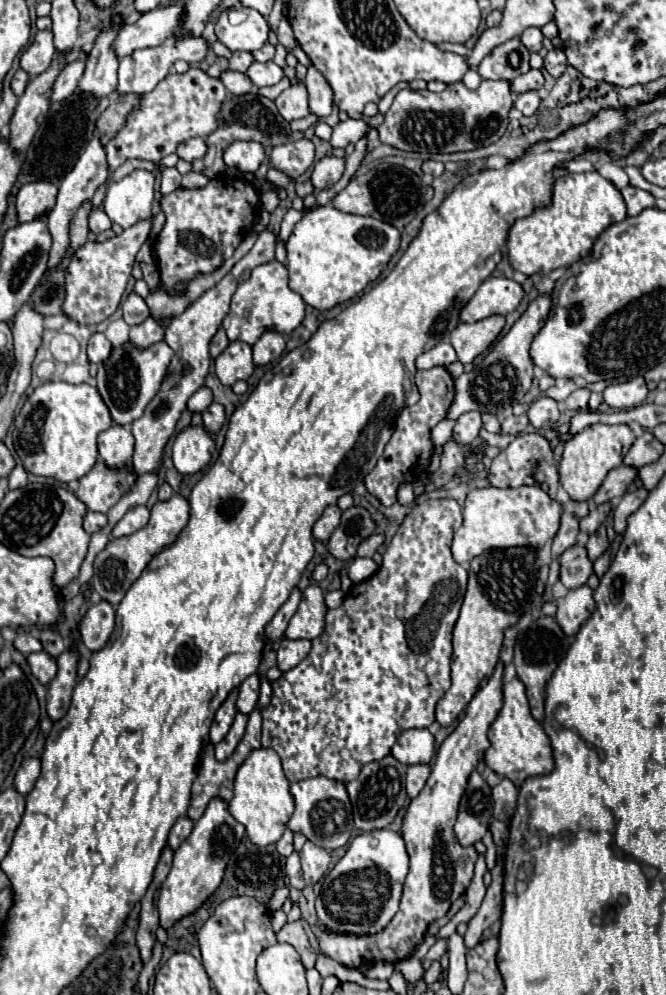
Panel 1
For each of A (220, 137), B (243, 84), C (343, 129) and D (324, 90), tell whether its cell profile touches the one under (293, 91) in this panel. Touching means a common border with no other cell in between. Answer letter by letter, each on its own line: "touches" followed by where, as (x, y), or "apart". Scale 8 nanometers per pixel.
A: touches (280, 113)
B: apart
C: apart
D: touches (307, 96)

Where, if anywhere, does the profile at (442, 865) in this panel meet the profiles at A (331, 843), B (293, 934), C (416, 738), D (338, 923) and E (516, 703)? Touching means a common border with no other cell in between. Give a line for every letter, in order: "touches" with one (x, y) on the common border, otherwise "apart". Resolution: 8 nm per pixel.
A: apart
B: touches (318, 942)
C: touches (433, 756)
D: touches (399, 901)
E: touches (494, 719)

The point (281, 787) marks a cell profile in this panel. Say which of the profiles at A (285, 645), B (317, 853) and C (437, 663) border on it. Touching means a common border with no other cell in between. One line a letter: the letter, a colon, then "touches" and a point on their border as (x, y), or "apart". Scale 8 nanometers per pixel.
A: apart
B: apart
C: touches (280, 761)

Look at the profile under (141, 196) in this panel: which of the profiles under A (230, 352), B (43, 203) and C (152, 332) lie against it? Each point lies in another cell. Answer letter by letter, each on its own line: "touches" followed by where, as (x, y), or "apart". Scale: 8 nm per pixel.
A: apart
B: apart
C: apart

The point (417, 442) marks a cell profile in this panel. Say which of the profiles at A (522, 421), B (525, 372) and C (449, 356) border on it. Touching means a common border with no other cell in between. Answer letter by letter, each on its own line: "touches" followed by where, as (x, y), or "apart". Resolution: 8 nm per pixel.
A: apart
B: touches (452, 398)
C: touches (433, 367)

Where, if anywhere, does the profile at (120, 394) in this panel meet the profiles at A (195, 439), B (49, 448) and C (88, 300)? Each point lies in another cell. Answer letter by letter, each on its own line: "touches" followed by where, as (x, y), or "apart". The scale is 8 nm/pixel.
A: apart
B: touches (104, 403)
C: apart

